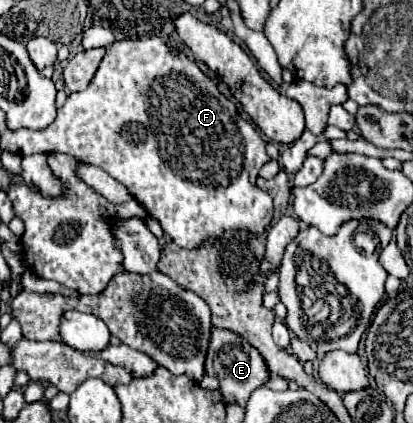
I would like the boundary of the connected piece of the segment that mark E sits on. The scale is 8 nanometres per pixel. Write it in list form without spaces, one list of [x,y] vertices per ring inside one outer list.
[[[212,328],[210,346],[206,354],[206,374],[218,378],[224,400],[236,402],[240,406],[244,406],[250,394],[268,380],[268,368],[264,366],[264,360],[258,354],[258,350],[250,346],[246,340],[242,340],[240,336],[236,336],[234,332],[218,330],[218,328]]]

